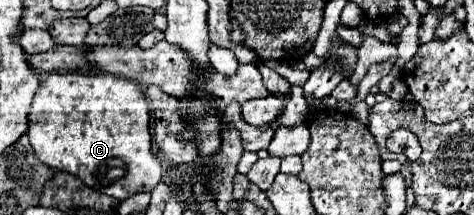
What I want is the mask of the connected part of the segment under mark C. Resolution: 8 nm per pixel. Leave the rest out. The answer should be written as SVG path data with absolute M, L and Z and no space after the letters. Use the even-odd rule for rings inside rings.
M50 73L38 87L32 107L28 137L36 157L56 171L68 171L80 177L90 189L112 197L130 197L140 191L152 191L162 181L164 169L150 149L150 111L138 83L114 75L86 73Z

